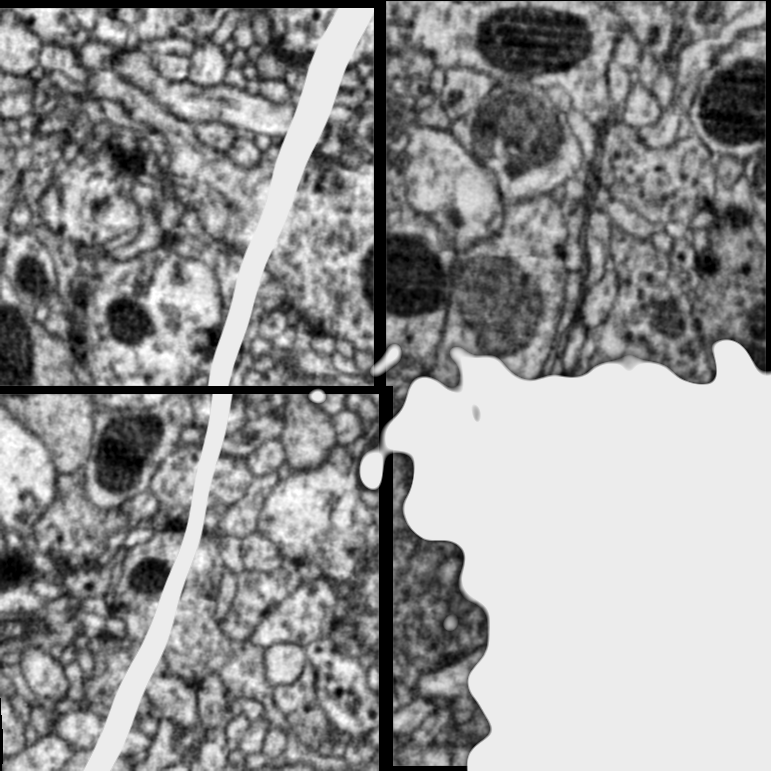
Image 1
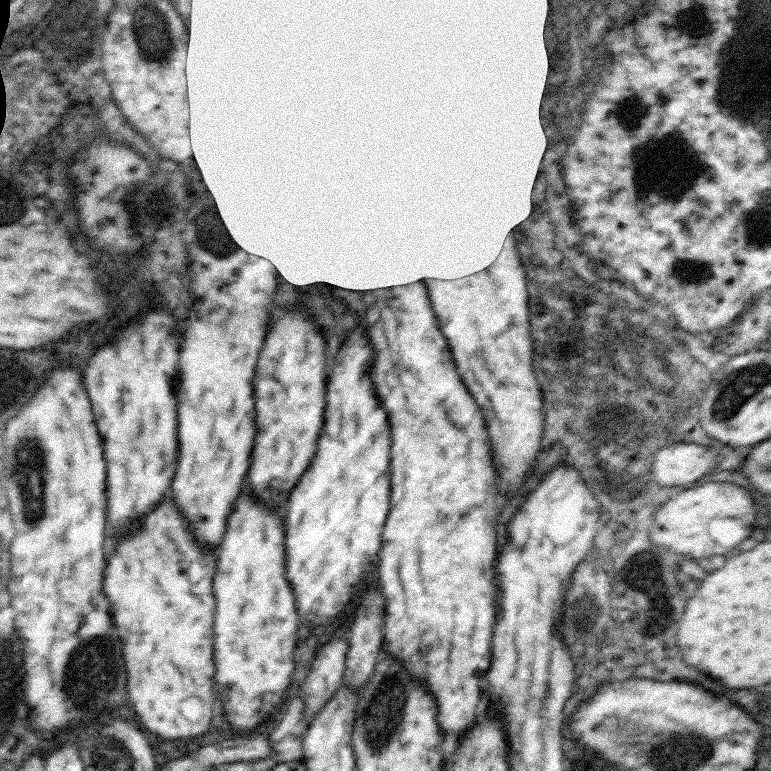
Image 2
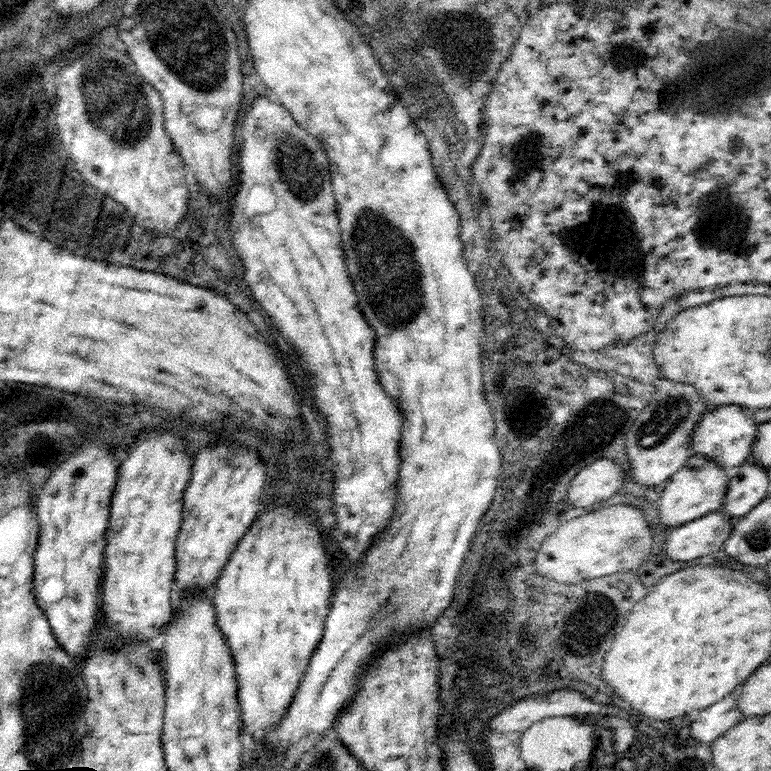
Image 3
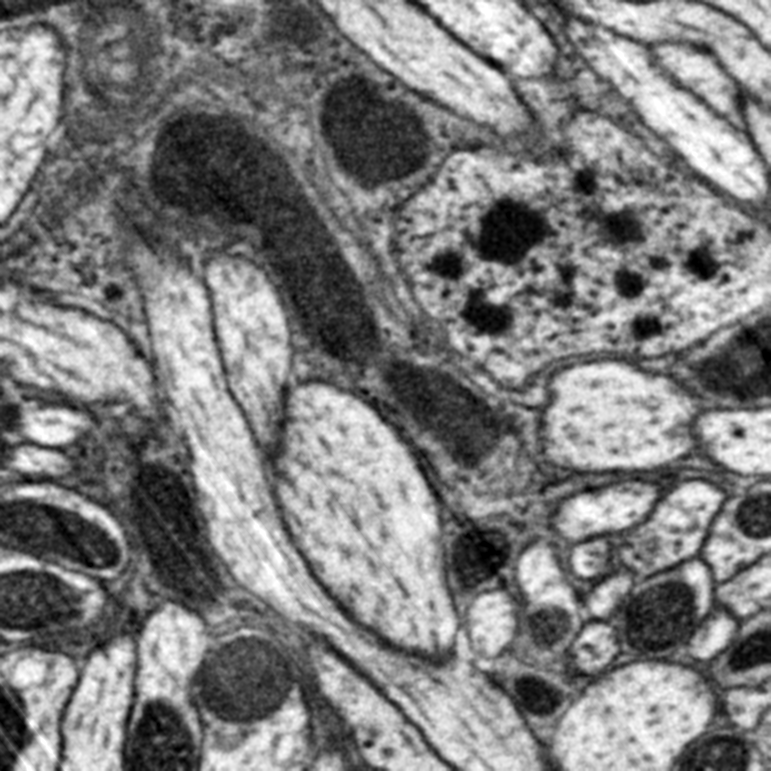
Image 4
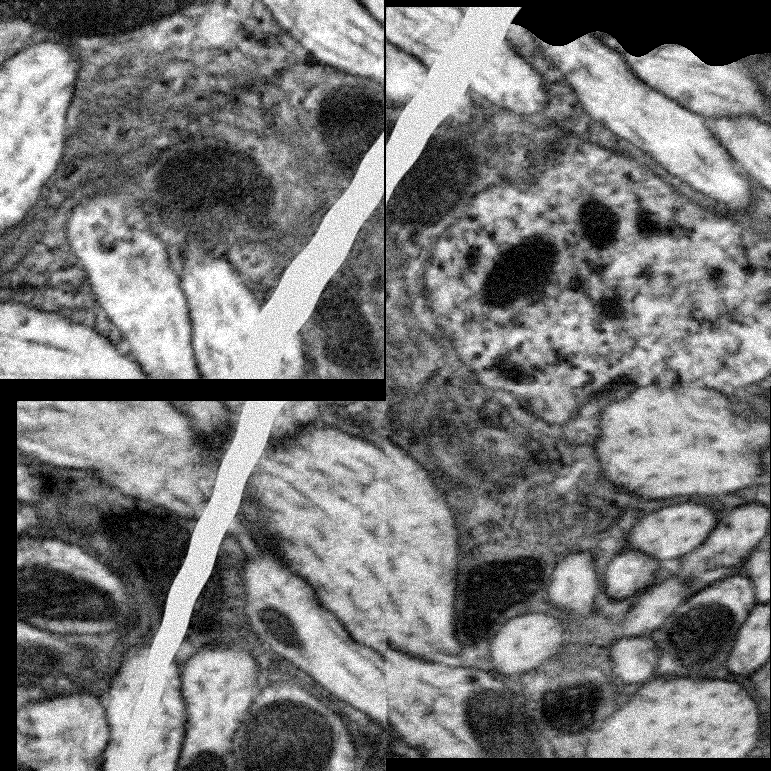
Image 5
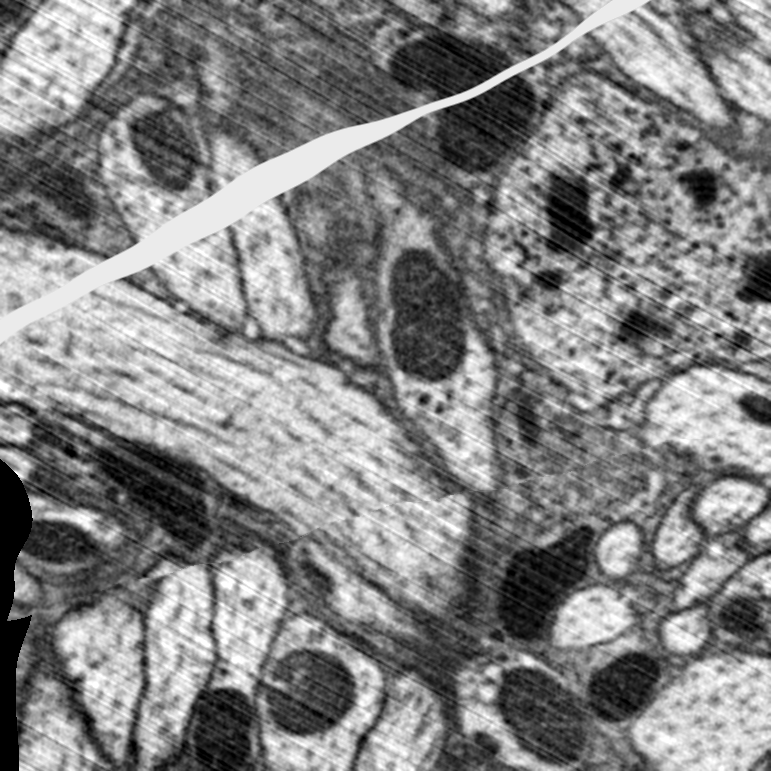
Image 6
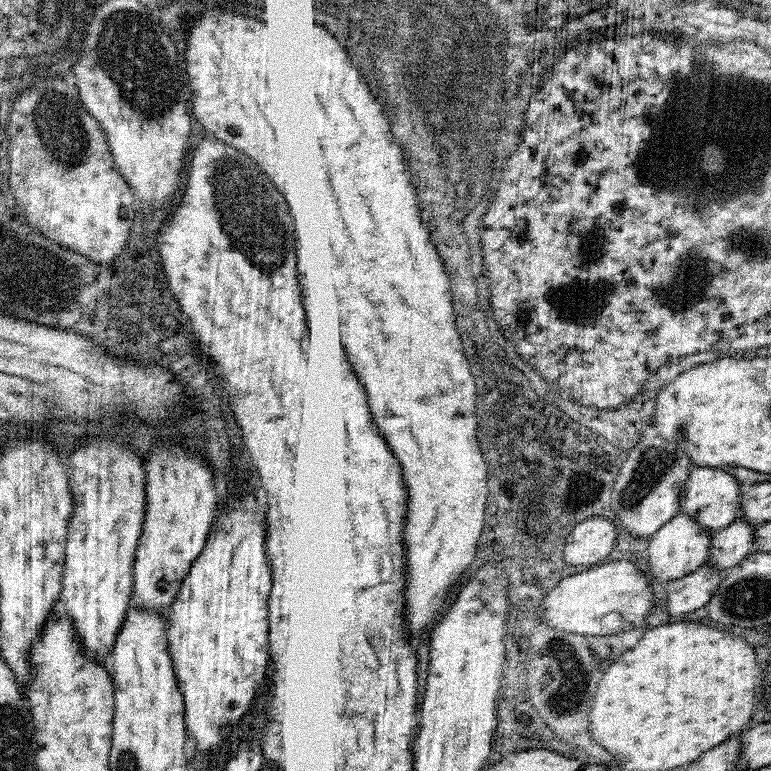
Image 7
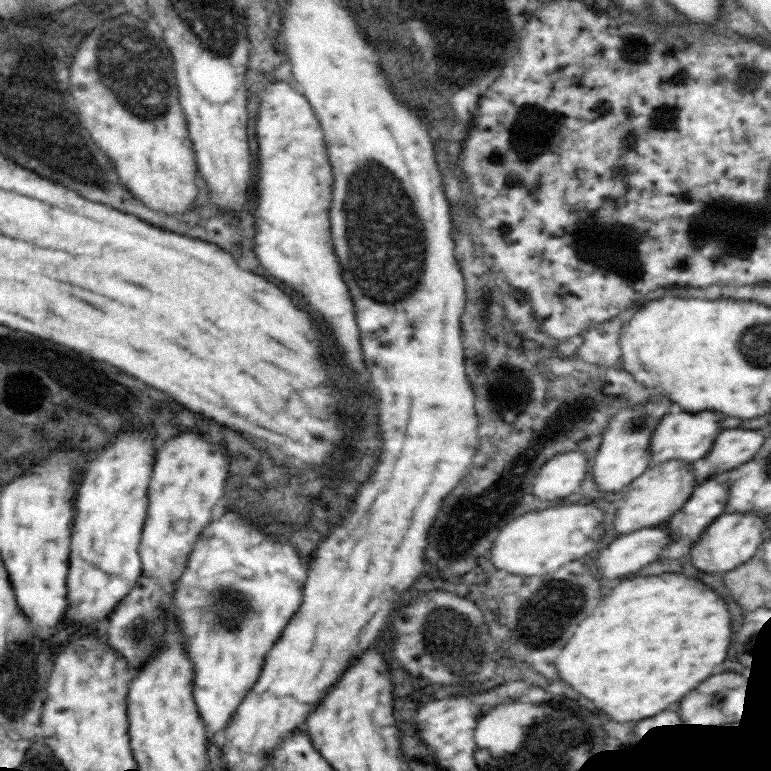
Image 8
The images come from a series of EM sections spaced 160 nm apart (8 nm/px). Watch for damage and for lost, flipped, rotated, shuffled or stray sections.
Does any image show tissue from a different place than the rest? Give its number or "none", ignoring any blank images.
1

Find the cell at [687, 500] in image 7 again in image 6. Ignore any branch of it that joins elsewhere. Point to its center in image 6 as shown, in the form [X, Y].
[729, 503]

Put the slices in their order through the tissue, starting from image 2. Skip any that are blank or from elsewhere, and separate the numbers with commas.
2, 7, 3, 8, 6, 5, 4

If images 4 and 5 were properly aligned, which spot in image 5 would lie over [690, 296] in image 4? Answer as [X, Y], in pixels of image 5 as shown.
[715, 346]

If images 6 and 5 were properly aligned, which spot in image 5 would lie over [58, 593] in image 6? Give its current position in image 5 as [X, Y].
[40, 647]

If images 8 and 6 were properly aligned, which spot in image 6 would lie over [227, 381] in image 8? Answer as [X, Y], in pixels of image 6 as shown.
[274, 459]

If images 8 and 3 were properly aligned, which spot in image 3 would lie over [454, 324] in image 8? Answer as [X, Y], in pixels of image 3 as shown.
[463, 348]

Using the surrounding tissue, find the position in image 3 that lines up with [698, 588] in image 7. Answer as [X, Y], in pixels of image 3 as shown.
[728, 520]

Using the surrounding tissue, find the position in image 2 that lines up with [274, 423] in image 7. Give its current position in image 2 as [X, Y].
[381, 351]

